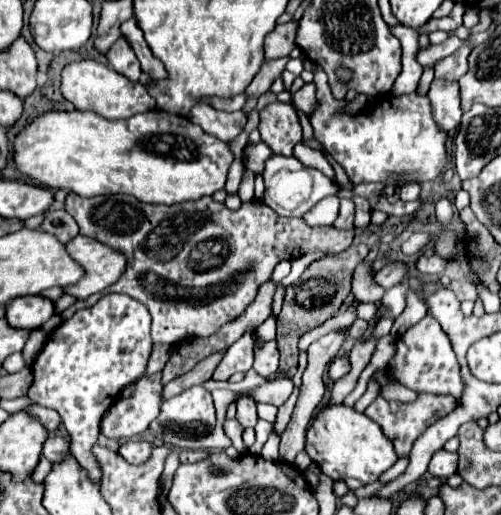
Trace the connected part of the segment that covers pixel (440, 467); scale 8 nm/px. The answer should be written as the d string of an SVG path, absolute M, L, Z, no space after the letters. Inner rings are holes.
M445 449L437 451L429 463L429 473L439 479L447 479L457 471L457 453L449 453Z

